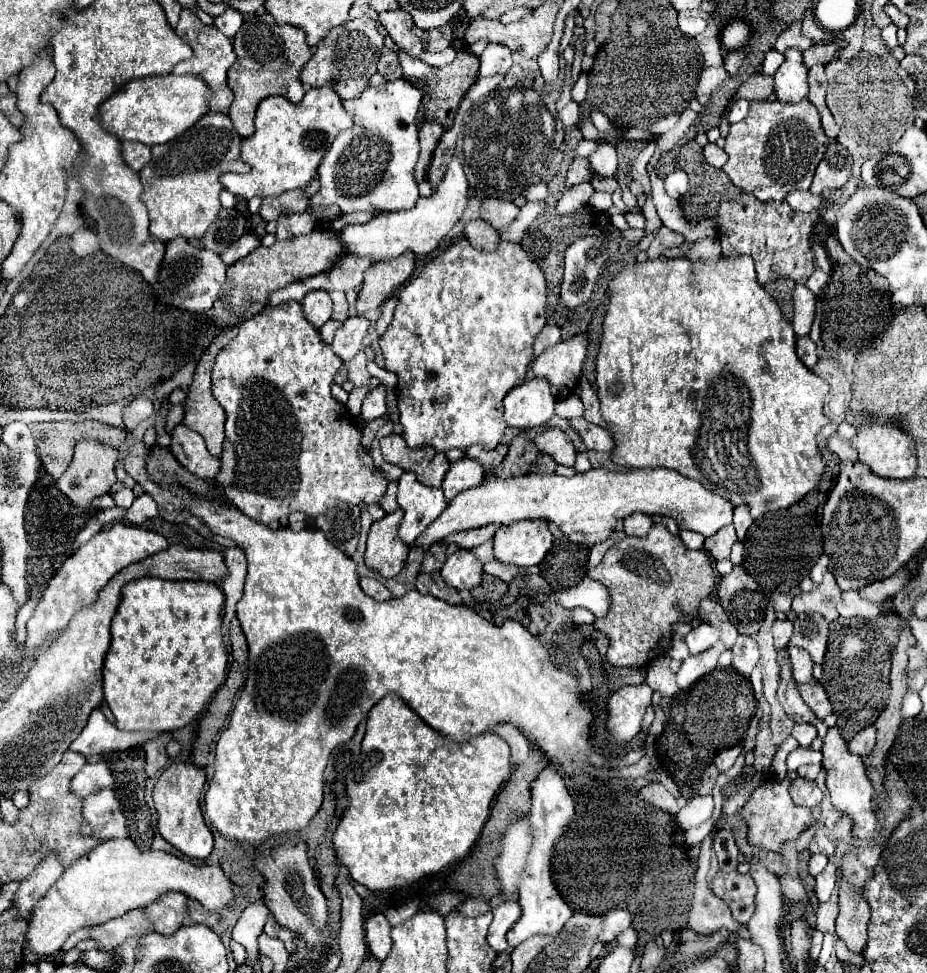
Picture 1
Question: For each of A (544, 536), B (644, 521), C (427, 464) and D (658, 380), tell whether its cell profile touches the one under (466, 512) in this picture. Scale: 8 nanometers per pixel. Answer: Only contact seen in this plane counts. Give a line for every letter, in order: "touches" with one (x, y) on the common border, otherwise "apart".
A: touches (525, 519)
B: touches (637, 511)
C: apart
D: touches (684, 476)

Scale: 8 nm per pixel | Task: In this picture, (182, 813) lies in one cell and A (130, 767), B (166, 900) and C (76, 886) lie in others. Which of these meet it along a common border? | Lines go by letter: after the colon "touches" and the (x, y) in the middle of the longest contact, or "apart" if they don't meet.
A: touches (159, 831)
B: apart
C: touches (192, 859)

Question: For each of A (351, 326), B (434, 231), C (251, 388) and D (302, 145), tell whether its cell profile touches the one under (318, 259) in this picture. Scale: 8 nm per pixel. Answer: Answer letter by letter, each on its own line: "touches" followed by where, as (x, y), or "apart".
A: apart
B: touches (340, 242)
C: touches (251, 317)
D: apart

